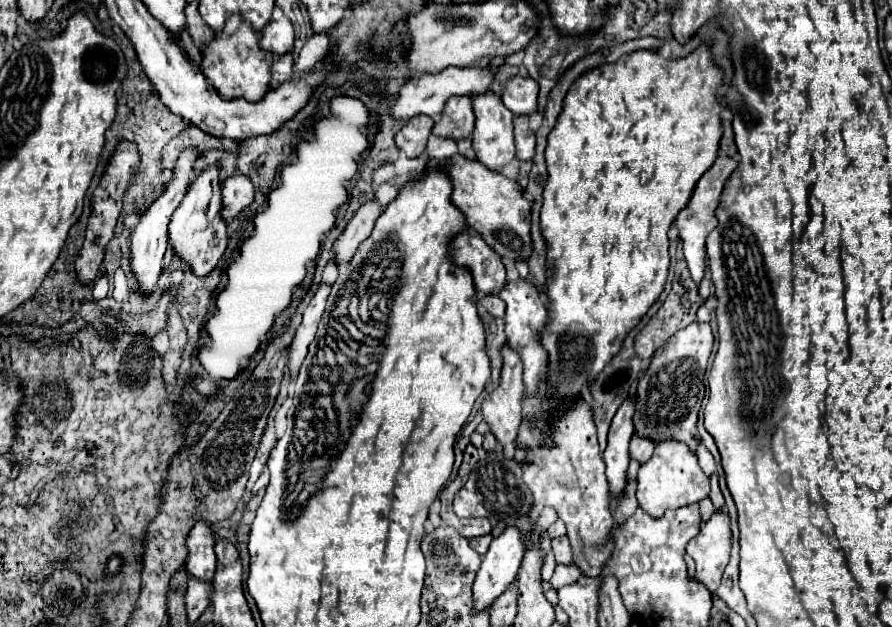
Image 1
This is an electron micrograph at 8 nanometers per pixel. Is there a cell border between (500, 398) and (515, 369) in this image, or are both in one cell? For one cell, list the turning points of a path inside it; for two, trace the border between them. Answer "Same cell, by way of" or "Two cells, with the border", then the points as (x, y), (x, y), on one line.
Same cell, by way of (507, 398)

